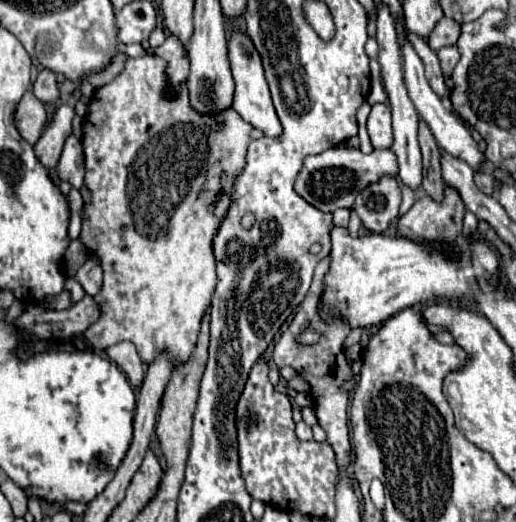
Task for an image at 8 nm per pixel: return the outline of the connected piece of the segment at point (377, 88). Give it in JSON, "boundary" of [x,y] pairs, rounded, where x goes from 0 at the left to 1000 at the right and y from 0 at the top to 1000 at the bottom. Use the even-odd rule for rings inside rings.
{"boundary":[[[721,115],[717,130],[721,130],[721,165],[717,165],[717,180],[713,180],[713,199],[725,203],[733,195],[748,195],[752,184],[748,184],[748,172],[744,172],[744,161],[740,161],[740,146],[736,146],[736,119]]]}

